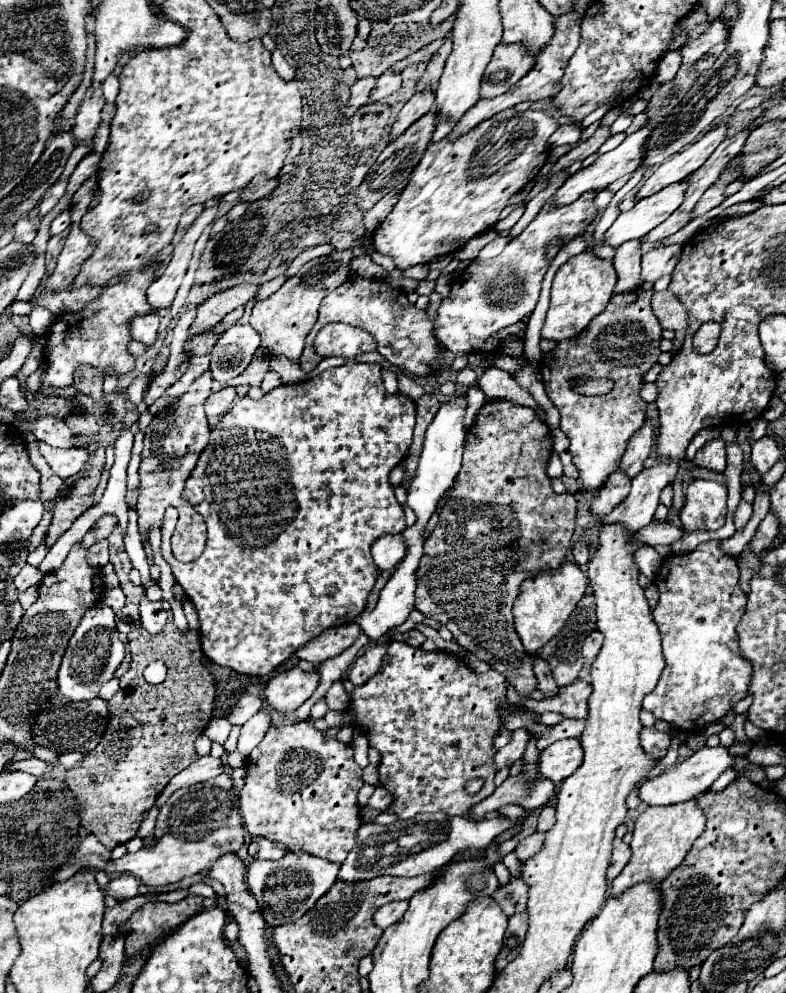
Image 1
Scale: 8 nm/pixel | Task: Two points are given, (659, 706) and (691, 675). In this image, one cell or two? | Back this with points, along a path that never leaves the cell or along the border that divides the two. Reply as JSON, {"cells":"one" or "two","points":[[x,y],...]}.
{"cells":"one","points":[[676,694]]}

